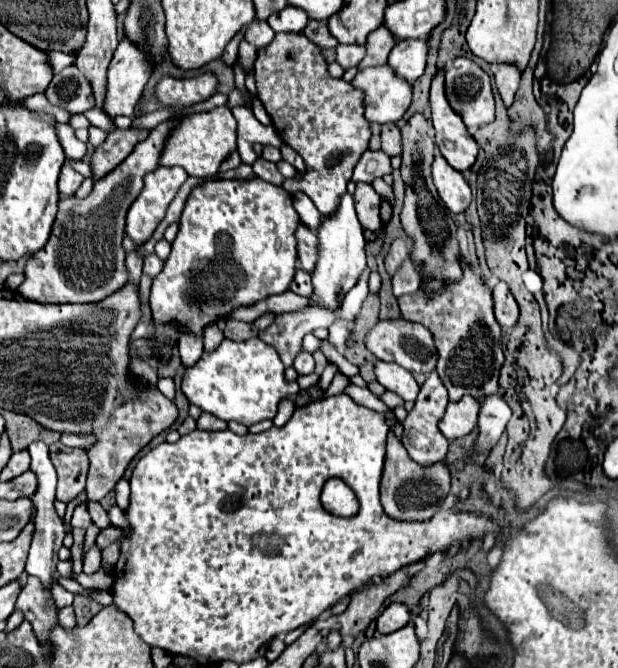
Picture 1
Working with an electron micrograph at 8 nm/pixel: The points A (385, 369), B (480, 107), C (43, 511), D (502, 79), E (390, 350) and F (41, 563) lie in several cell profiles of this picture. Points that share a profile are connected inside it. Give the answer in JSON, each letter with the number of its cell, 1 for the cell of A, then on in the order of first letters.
{"A":1,"B":2,"C":3,"D":4,"E":5,"F":3}

